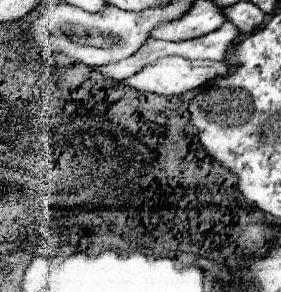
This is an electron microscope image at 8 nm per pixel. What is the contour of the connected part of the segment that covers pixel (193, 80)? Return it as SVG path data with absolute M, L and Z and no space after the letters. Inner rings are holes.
M162 57L154 63L140 69L136 75L122 79L124 85L140 91L140 93L156 93L156 95L182 95L184 91L194 91L208 83L208 79L214 79L218 75L226 75L230 67L220 61L208 61L208 59L184 59L184 57Z

